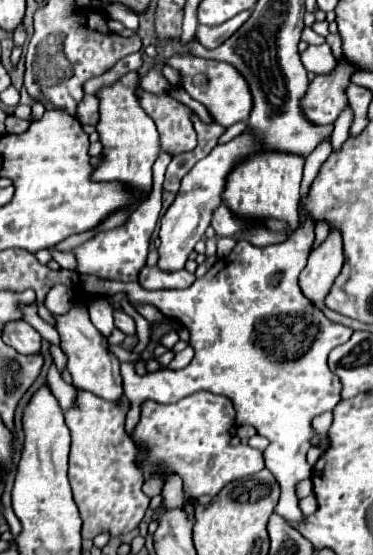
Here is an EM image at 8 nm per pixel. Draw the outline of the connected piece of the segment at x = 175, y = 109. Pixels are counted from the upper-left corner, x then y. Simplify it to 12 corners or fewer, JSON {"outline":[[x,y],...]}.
{"outline":[[138,94],[174,156],[196,148],[192,110],[170,94]]}

